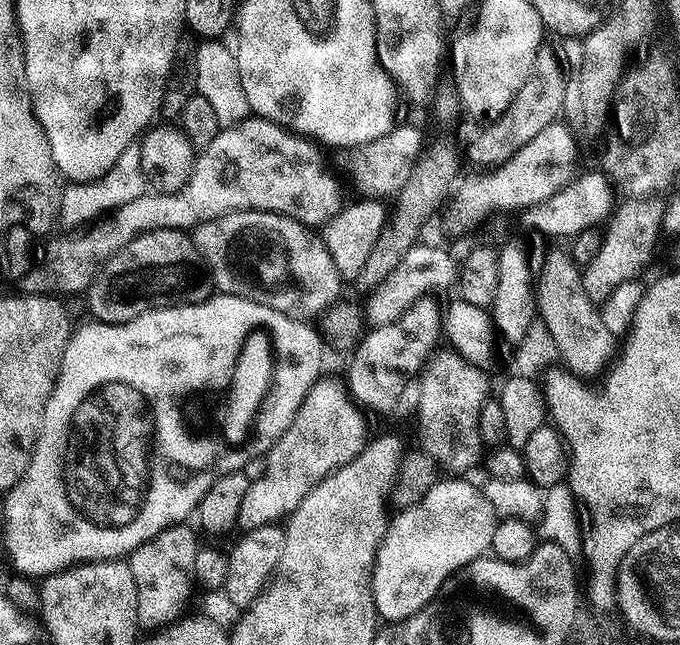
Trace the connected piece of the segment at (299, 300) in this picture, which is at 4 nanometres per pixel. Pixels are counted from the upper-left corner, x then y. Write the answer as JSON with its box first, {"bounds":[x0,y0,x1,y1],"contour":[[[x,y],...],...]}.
{"bounds":[192,211,344,322],"contour":[[[266,211],[227,212],[193,229],[192,237],[212,274],[215,289],[223,295],[246,298],[258,305],[269,306],[297,322],[319,317],[341,297],[344,282],[323,239],[289,216]]]}

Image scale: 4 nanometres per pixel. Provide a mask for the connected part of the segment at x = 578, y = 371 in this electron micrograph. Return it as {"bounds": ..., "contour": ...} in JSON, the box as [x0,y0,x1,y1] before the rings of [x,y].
{"bounds":[536,251,618,378],"contour":[[[567,251],[552,252],[545,258],[544,269],[538,272],[536,289],[539,321],[546,324],[553,336],[563,367],[581,378],[596,376],[600,371],[603,373],[617,351],[618,340],[610,334],[610,330],[606,330],[600,308],[586,294],[581,269]]]}

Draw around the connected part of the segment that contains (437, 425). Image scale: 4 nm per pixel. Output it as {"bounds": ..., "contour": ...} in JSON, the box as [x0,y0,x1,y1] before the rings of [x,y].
{"bounds":[414,350,490,474],"contour":[[[451,350],[437,351],[418,376],[420,393],[414,423],[420,427],[419,447],[448,474],[468,474],[486,456],[486,446],[478,434],[478,414],[490,399],[489,373],[475,368],[466,358]]]}

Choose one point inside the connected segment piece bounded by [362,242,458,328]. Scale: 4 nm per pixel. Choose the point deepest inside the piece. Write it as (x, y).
(424, 269)

